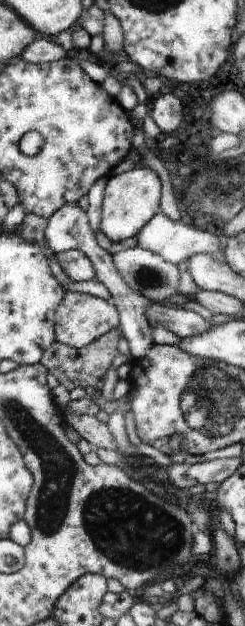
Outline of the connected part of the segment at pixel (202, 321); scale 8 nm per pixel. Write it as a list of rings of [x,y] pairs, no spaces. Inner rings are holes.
[[[152,303],[146,308],[146,318],[148,318],[150,326],[154,326],[154,328],[162,326],[181,339],[198,336],[198,334],[210,330],[210,326],[212,326],[210,321],[195,311],[169,308],[160,303]]]

